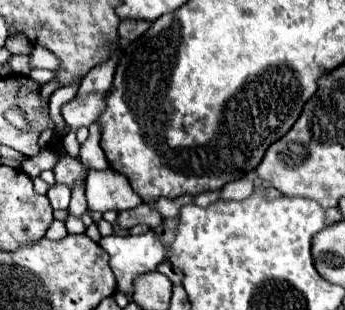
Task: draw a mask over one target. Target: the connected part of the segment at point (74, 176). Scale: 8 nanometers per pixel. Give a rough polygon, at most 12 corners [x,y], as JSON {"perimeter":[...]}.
{"perimeter":[[61,156],[53,168],[57,183],[83,180],[84,168],[77,158]]}

